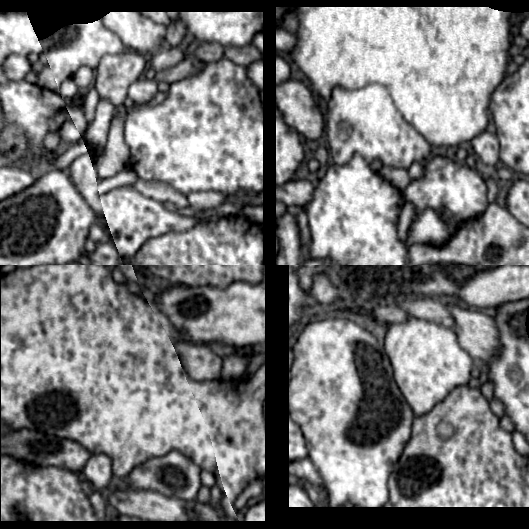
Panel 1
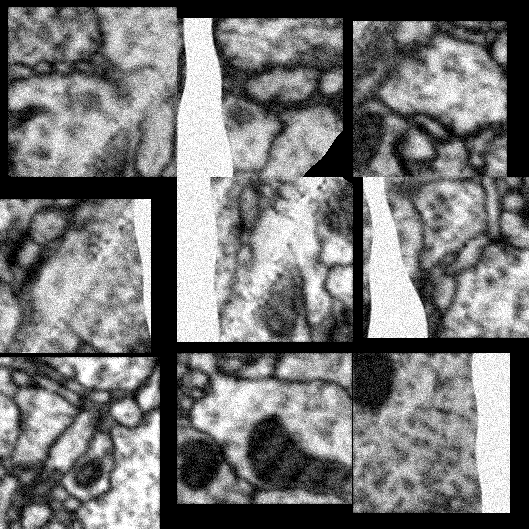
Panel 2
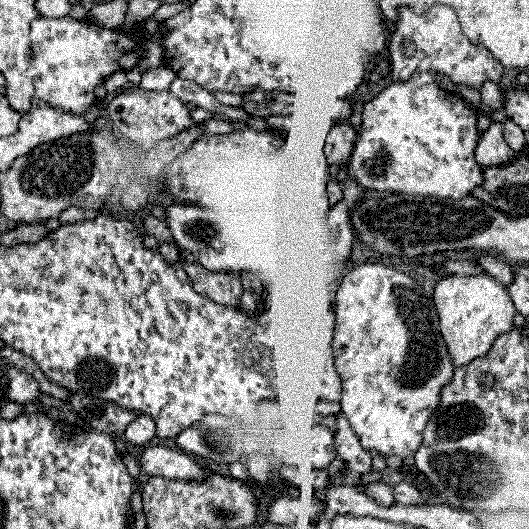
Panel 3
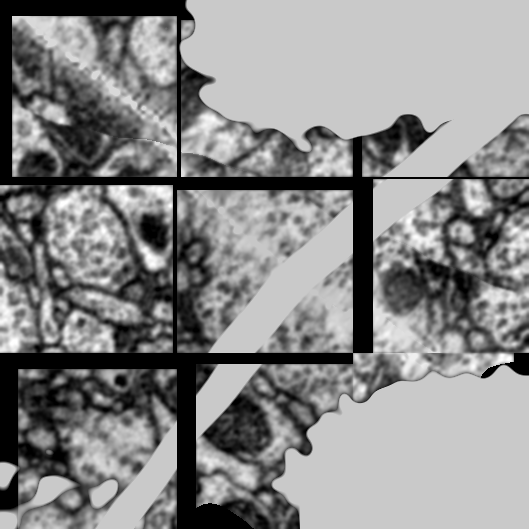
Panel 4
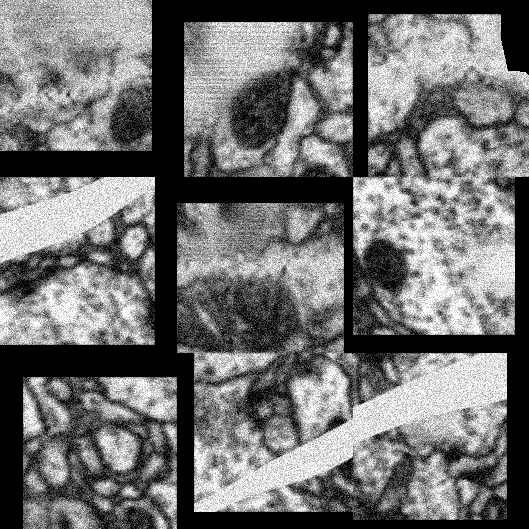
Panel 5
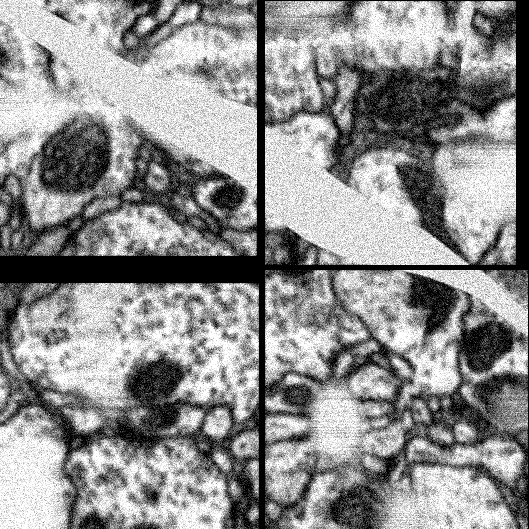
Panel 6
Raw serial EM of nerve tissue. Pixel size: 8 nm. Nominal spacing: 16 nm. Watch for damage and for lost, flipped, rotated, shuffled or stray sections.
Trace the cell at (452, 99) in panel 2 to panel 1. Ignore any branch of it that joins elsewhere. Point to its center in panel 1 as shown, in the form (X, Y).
(353, 217)

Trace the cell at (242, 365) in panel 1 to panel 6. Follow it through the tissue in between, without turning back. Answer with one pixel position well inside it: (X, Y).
(281, 255)

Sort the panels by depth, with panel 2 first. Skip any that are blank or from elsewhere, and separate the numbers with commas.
2, 1, 6, 5, 3, 4

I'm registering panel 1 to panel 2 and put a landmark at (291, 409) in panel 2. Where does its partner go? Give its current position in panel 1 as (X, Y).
(330, 425)

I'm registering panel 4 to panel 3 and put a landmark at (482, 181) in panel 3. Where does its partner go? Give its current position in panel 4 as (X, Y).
(37, 95)

